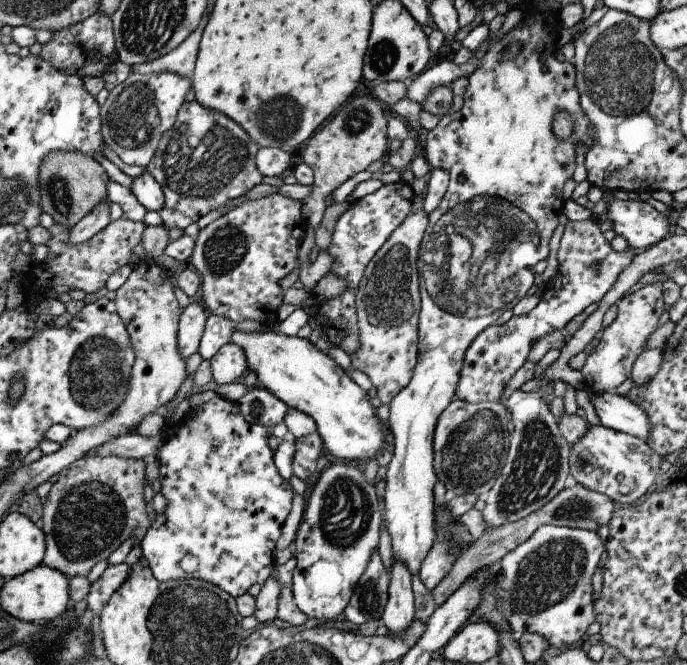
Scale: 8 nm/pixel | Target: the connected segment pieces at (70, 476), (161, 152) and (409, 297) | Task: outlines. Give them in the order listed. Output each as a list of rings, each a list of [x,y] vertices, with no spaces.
[[[86,456],[58,474],[50,494],[43,502],[42,532],[46,540],[43,565],[60,570],[69,578],[88,577],[92,568],[102,560],[109,560],[112,552],[118,550],[128,538],[134,538],[134,545],[142,542],[154,522],[146,512],[144,498],[145,463],[143,459],[124,459],[118,456]]]
[[[197,101],[185,102],[172,130],[160,138],[147,171],[164,192],[164,208],[159,212],[167,229],[185,230],[230,200],[247,195],[262,183],[255,164],[259,147],[234,120],[220,112],[204,108]]]
[[[410,208],[406,219],[376,252],[366,266],[364,277],[356,292],[356,310],[360,336],[360,348],[352,356],[354,368],[364,372],[372,382],[372,394],[388,404],[408,386],[418,358],[418,322],[420,312],[420,244],[429,215],[424,208]]]

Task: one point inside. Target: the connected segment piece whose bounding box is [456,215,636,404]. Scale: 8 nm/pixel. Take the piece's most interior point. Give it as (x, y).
(588, 266)

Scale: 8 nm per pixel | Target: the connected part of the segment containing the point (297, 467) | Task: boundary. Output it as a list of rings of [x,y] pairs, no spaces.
[[[317,430],[308,436],[295,438],[294,457],[292,458],[294,476],[305,481],[311,474],[314,474],[320,455],[325,455],[323,451],[324,444]]]

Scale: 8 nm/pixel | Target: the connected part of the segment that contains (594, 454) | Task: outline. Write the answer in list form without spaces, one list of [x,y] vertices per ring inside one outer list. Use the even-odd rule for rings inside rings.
[[[602,424],[588,425],[584,436],[580,436],[580,440],[572,446],[569,453],[569,475],[584,488],[608,496],[617,507],[632,506],[632,504],[643,501],[651,490],[651,486],[656,484],[656,478],[659,478],[661,473],[662,460],[663,458],[656,454],[645,441],[636,436],[606,428]]]

